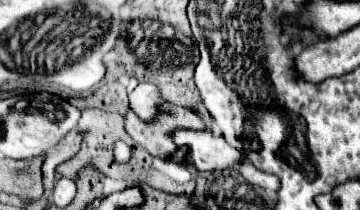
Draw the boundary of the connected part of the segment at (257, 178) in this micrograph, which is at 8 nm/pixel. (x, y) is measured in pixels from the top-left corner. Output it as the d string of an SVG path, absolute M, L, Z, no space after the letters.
M250 162L240 164L240 174L248 180L248 184L252 184L252 186L256 186L256 188L260 188L260 190L266 190L266 192L270 192L270 194L276 194L278 186L280 186L280 182L278 182L276 176L258 170L258 168L252 166Z

